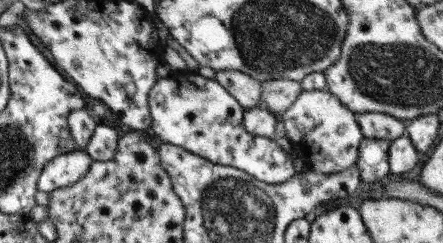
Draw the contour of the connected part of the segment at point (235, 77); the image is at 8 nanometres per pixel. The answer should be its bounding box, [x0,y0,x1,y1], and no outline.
[215,70,262,109]

